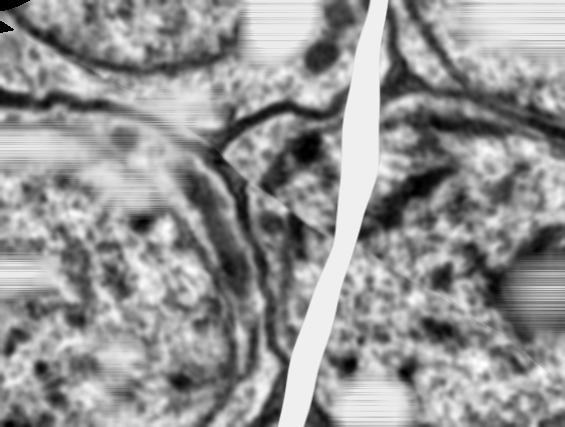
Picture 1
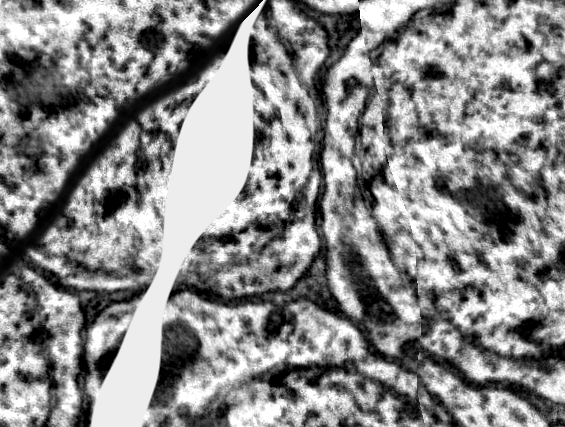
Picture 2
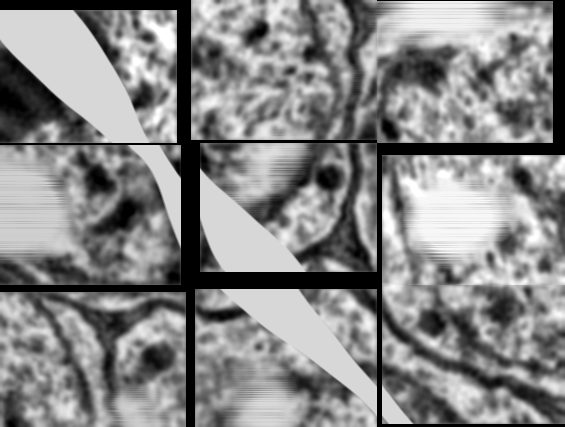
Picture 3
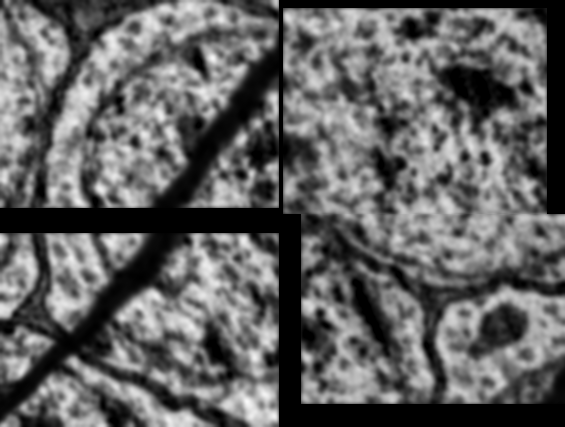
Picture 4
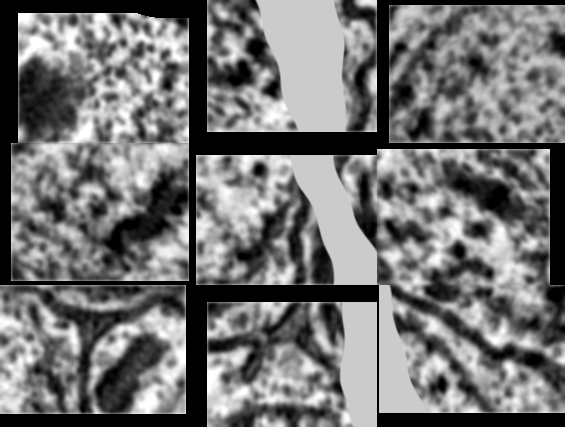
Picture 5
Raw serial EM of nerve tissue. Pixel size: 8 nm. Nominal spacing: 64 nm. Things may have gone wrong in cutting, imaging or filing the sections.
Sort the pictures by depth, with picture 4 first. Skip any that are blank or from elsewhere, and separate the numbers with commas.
4, 2, 5, 1, 3

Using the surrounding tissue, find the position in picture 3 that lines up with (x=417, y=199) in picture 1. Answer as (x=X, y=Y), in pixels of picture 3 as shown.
(x=131, y=200)

